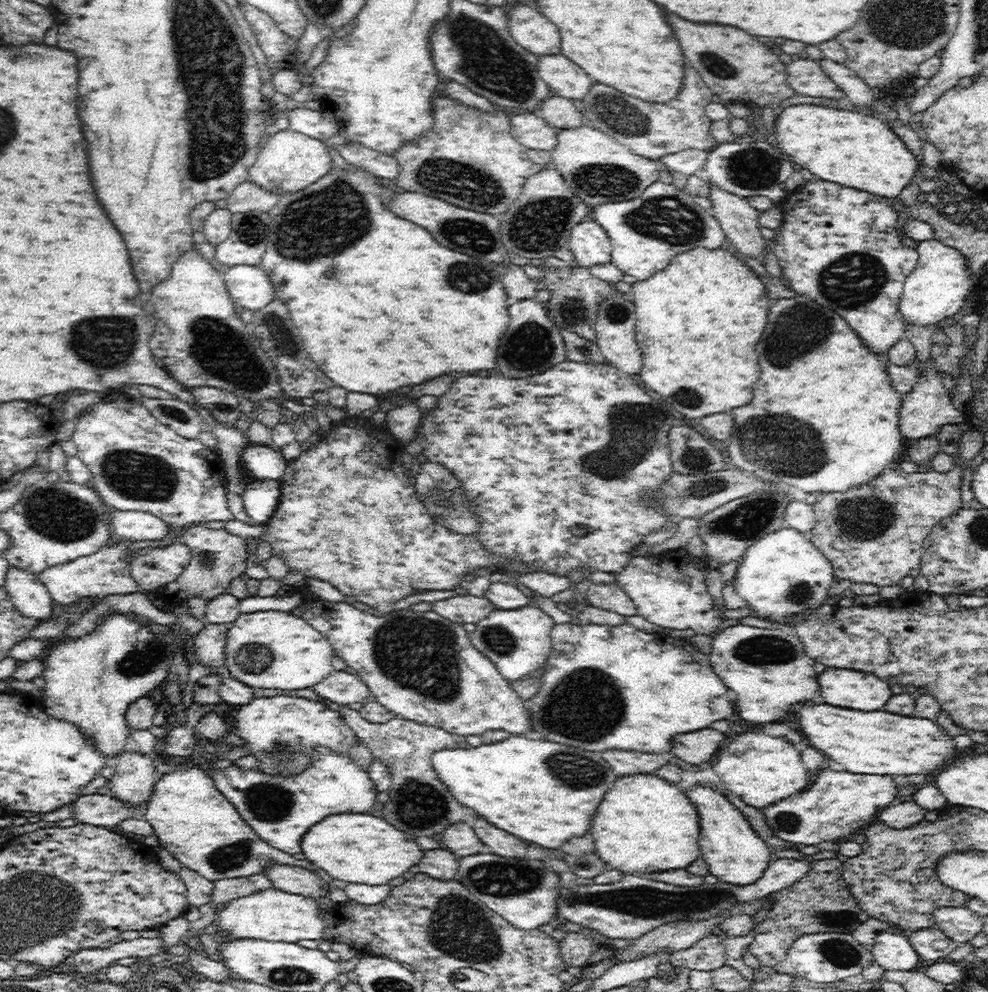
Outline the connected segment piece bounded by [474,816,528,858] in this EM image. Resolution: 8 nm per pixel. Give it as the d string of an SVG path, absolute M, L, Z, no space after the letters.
M482 816L476 818L474 830L476 830L478 838L490 848L490 852L508 856L508 858L524 858L526 856L526 848L528 848L526 842L522 842L514 834L508 834L506 830L498 830L496 826L490 826L490 822L486 822Z

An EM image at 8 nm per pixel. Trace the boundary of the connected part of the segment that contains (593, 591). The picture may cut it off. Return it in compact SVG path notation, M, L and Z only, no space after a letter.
M592 583L587 592L587 602L613 614L636 616L637 608L633 601L615 584Z

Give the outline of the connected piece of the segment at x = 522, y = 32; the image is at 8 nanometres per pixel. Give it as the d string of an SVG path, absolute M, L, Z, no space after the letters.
M518 4L508 17L509 32L519 46L538 58L561 52L558 28L548 22L535 5Z

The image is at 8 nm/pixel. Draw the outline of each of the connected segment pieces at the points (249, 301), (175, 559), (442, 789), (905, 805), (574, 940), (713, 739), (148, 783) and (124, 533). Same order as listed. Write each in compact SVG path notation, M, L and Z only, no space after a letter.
M236 265L226 268L223 281L235 306L258 310L275 299L274 285L259 265Z
M172 543L156 547L148 554L130 558L130 575L143 592L156 593L174 582L191 562L191 550L186 544Z
M341 705L338 711L348 727L355 732L358 741L372 752L373 758L378 758L388 767L392 783L387 800L380 804L384 804L382 816L394 828L418 838L442 834L450 824L464 822L464 818L472 810L462 806L438 779L431 758L436 750L444 748L472 748L466 738L400 716L391 718L388 722L372 723L362 718L359 711L348 708L348 705Z
M902 799L884 808L878 814L877 820L881 820L890 828L900 830L900 828L910 828L930 816L930 813L919 804L916 804L914 800Z
M570 932L566 934L566 938L559 942L559 950L562 961L567 968L584 967L590 962L592 952L596 952L599 948L608 948L606 945L595 944L590 938L578 932Z
M706 728L706 730L696 730L694 734L680 734L674 740L674 750L670 756L677 756L690 764L706 763L711 756L718 752L726 736L718 730Z
M122 752L112 779L108 780L113 797L132 806L140 806L150 800L154 786L152 758L139 752Z
M111 510L110 529L122 540L162 540L170 530L162 519L138 510Z

